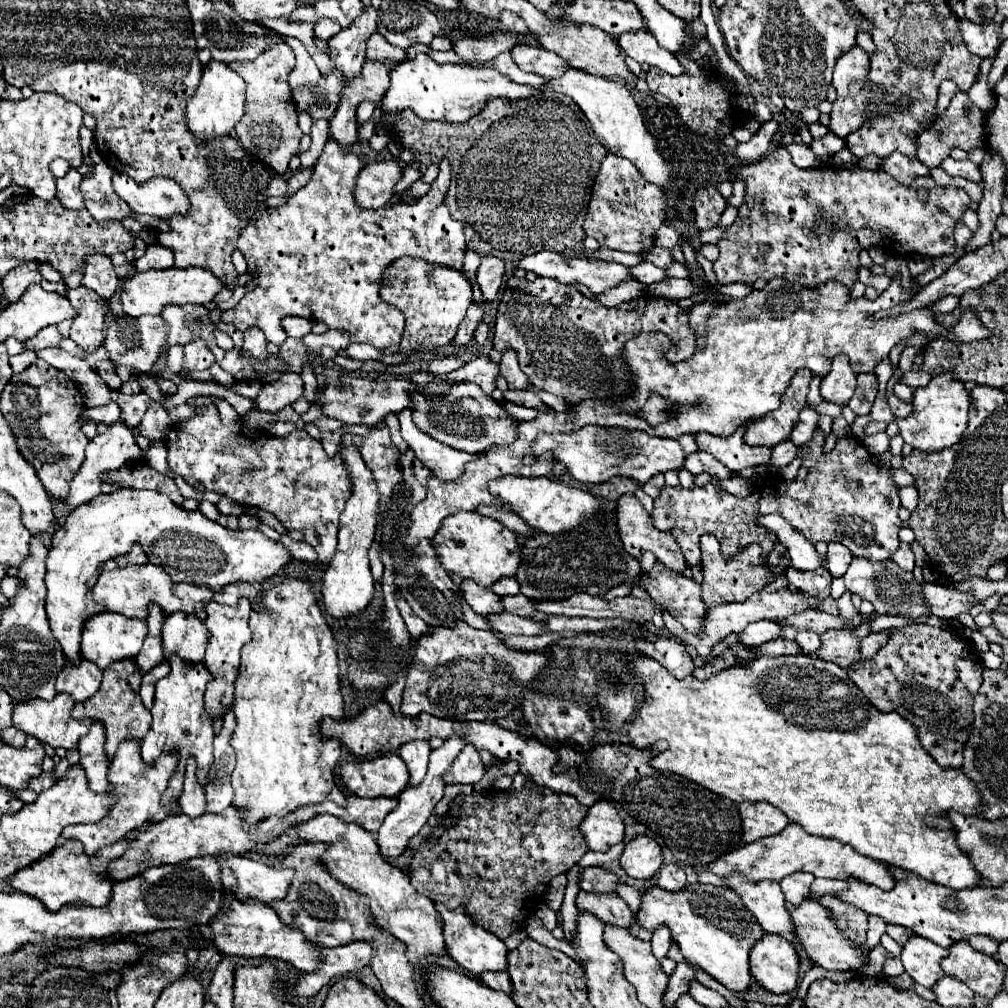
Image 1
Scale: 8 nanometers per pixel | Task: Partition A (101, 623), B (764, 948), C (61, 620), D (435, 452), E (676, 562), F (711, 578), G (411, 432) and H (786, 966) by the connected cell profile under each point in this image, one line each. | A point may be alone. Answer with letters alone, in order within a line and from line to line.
A
B H
C
D G
E
F

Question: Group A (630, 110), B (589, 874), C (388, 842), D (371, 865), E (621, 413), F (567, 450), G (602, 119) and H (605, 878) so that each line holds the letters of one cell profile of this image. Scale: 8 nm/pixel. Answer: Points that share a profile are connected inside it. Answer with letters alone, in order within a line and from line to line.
A G
B H
C
D
E
F

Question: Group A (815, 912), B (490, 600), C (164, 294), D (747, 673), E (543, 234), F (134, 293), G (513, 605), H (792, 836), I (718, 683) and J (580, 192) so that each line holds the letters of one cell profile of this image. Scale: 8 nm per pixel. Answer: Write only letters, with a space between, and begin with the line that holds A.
A
B
C F
D I
E J
G
H

